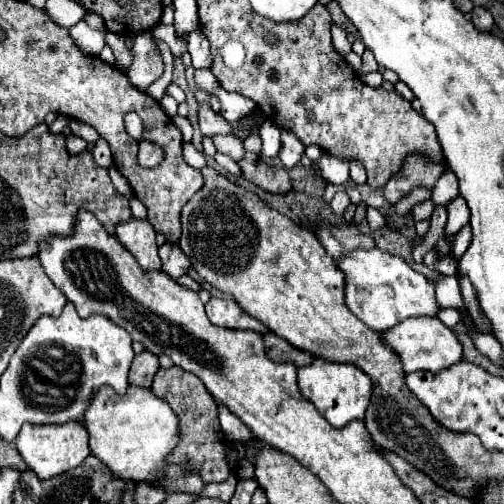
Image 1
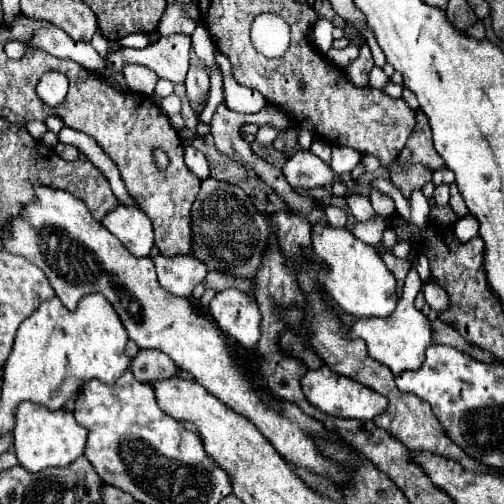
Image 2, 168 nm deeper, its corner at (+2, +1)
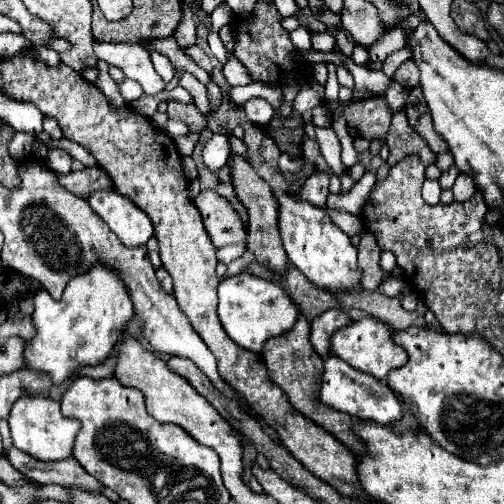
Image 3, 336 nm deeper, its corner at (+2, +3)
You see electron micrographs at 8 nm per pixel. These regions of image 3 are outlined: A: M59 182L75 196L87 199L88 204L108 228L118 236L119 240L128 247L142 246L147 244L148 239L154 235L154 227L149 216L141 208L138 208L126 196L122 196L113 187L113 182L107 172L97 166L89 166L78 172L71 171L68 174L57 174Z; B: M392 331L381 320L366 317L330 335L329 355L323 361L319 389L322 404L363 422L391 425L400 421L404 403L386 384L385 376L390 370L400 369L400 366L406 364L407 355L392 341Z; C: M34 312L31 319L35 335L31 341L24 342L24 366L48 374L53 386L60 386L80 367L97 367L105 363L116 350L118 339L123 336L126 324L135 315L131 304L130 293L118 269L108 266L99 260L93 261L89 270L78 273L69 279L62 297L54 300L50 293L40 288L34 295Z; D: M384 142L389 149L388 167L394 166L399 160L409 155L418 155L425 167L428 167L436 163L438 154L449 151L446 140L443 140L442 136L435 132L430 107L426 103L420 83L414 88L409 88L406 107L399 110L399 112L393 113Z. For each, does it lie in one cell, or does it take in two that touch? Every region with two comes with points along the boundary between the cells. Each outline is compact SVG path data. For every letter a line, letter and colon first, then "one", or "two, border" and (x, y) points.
A: two, border (113, 187), (94, 190), (86, 198)
B: two, border (329, 355), (336, 355), (357, 369), (384, 379)
C: one
D: two, border (405, 108), (404, 111), (409, 125), (436, 155)

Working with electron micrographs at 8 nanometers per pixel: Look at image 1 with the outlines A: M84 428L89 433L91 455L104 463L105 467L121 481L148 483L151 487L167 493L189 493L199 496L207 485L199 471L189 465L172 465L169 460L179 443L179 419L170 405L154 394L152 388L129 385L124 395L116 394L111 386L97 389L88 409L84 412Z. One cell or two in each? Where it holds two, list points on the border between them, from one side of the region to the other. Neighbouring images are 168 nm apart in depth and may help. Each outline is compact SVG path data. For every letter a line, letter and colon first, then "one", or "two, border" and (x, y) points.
A: one

